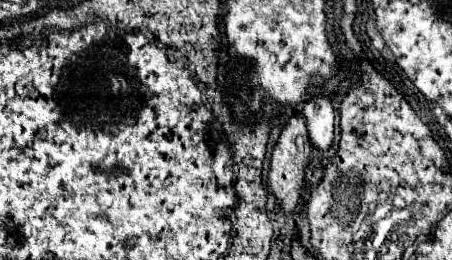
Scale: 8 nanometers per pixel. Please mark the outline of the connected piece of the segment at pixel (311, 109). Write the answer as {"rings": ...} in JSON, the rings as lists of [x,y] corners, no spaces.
{"rings":[[[317,93],[305,101],[301,113],[307,117],[309,139],[319,151],[327,151],[333,143],[335,109],[325,93]]]}

